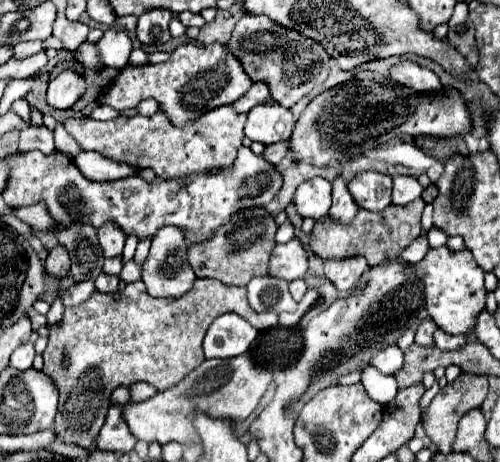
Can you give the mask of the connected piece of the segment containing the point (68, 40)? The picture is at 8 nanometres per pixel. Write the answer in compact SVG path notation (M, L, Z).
M56 16L52 34L56 38L60 38L66 48L78 48L84 42L88 30L90 28L82 22L70 22L70 20L66 20L66 16Z

